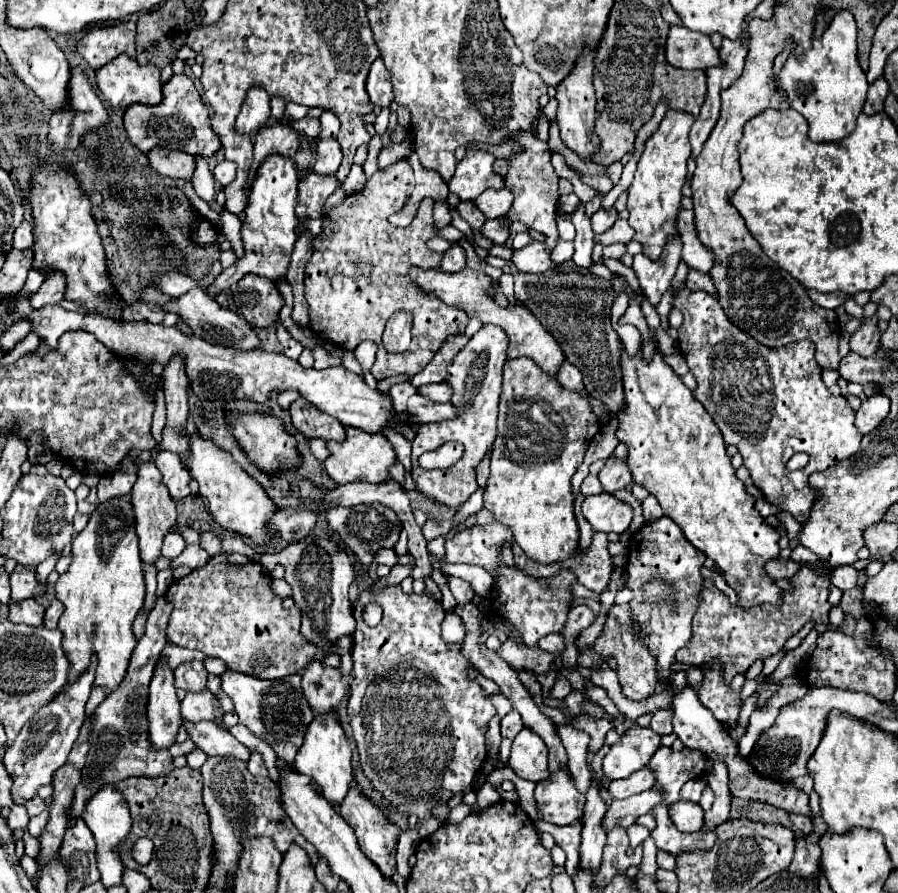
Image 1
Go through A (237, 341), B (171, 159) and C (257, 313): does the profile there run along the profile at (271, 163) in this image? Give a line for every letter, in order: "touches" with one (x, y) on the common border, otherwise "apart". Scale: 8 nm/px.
A: touches (208, 294)
B: apart
C: touches (256, 275)

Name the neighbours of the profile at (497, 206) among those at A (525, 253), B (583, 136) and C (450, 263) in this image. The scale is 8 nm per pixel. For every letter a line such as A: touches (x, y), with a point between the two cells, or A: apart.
A: apart
B: apart
C: apart

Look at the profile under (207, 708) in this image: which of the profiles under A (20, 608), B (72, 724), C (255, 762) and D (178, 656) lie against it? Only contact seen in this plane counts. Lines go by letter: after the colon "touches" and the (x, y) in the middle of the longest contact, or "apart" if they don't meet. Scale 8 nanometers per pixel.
A: apart
B: apart
C: apart
D: apart

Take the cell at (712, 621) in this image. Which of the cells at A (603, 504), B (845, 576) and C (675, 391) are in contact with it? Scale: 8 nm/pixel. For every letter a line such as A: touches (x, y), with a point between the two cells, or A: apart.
A: apart
B: touches (828, 577)
C: touches (763, 603)

